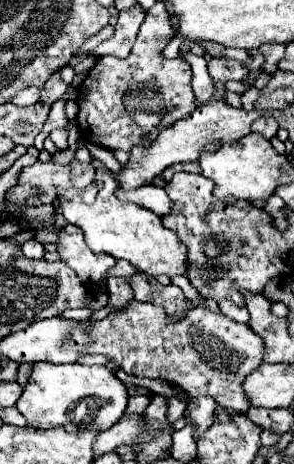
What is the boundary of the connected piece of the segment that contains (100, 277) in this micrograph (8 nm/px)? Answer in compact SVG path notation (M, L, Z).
M67 224L61 230L57 252L61 254L61 260L77 272L81 282L87 286L87 282L95 288L105 288L107 272L115 266L115 258L107 254L93 254L89 246L85 244L83 230L77 226Z

